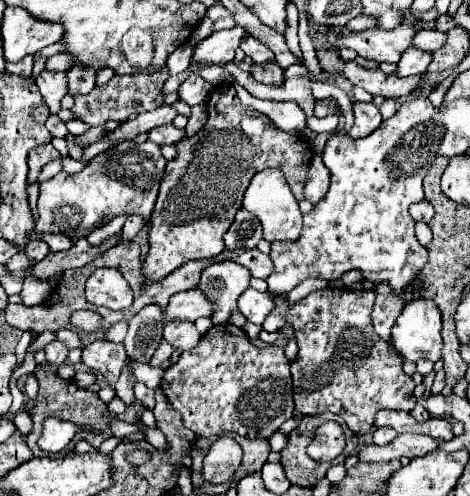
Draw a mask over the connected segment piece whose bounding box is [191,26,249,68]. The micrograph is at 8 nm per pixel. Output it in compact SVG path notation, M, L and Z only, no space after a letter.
M235 26L231 30L219 30L219 32L211 34L207 40L203 40L199 46L195 46L191 66L205 68L203 62L219 64L219 62L233 60L235 50L239 48L239 44L245 36L249 36L249 30L243 26Z

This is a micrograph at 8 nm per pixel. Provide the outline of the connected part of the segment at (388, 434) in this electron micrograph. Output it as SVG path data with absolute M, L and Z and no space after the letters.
M377 428L377 430L373 432L373 442L375 442L377 446L385 446L385 444L393 442L395 438L397 438L397 432L395 432L393 428Z

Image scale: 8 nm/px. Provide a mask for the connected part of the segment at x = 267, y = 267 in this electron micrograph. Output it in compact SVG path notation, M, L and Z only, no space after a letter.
M257 248L241 252L235 258L235 262L241 264L241 266L245 266L251 272L251 276L255 276L255 278L267 278L273 272L271 258L267 254L263 254L263 252L259 252Z

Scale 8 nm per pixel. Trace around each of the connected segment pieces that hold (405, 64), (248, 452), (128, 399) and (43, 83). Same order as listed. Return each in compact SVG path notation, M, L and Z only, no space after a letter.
M411 48L409 52L405 52L405 56L401 56L399 60L399 68L397 68L397 76L413 76L413 74L425 74L427 66L431 64L431 52L423 52L417 48Z
M233 436L233 438L243 448L243 466L251 468L251 472L259 472L271 452L269 440L255 440L255 438L249 440L249 438L241 438L241 436Z
M127 366L121 370L121 376L115 384L115 390L117 390L117 396L127 404L131 406L131 402L135 400L135 394L133 394L133 386L135 386L135 376L127 370Z
M43 70L37 78L35 78L41 96L45 98L51 114L57 114L59 110L59 102L61 98L67 94L67 74L65 72L49 72Z

